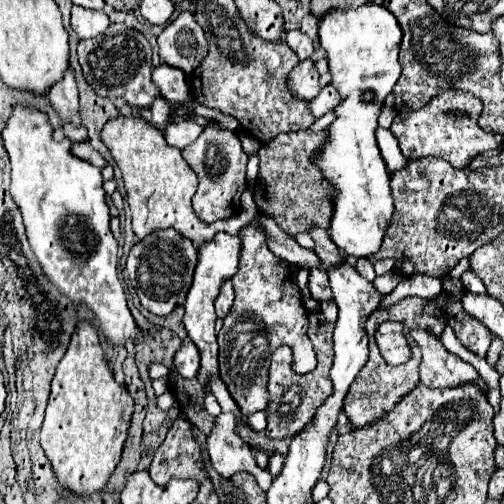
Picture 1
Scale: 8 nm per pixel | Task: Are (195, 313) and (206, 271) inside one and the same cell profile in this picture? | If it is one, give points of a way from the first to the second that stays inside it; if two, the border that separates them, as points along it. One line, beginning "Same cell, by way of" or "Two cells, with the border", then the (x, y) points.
Same cell, by way of (197, 290)

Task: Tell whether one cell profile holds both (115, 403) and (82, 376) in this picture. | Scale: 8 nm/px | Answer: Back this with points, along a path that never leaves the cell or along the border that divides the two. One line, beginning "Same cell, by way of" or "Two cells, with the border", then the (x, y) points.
Same cell, by way of (98, 393)

